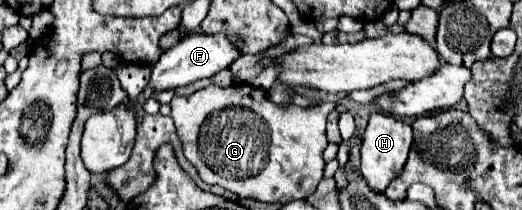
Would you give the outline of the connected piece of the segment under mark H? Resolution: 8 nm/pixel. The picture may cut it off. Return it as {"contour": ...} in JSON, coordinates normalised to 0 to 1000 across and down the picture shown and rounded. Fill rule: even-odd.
{"contour":[[[720,524],[705,562],[705,600],[693,667],[693,838],[709,867],[713,905],[736,914],[751,848],[770,810],[782,714],[789,686],[789,610],[755,543],[743,543],[736,524]]]}

